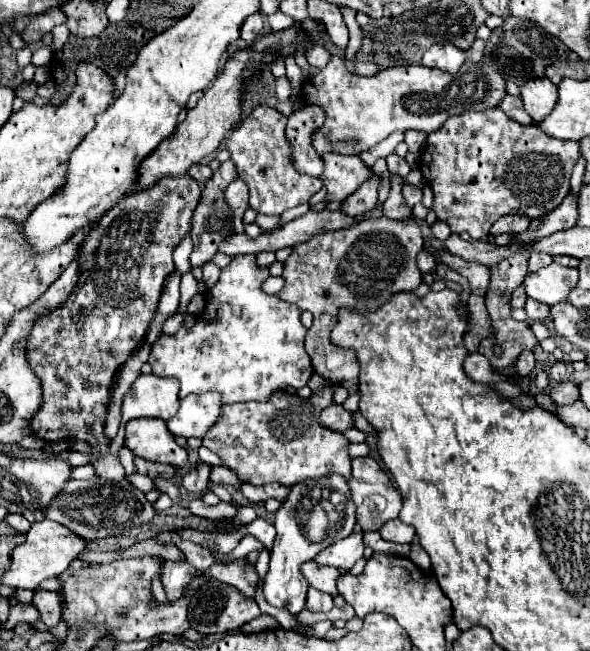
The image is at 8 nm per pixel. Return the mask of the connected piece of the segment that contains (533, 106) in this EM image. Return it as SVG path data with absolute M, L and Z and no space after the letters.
M547 77L531 79L519 87L519 97L525 111L539 121L541 117L547 117L557 103L557 85L553 85Z

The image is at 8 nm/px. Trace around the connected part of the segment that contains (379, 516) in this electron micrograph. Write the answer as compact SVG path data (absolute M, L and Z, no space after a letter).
M359 457L353 459L353 475L349 481L351 499L355 503L357 525L361 531L379 531L389 519L395 519L401 511L401 495L391 485L391 479L381 469L381 465L373 457Z

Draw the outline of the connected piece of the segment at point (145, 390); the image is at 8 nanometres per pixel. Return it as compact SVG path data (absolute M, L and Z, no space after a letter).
M139 375L123 397L121 405L121 423L118 433L111 440L109 451L119 455L124 444L124 429L127 421L139 417L157 417L167 421L179 409L179 385L175 377L157 377L157 375Z

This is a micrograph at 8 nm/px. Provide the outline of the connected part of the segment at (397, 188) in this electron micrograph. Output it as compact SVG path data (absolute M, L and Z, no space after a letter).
M391 173L391 193L383 203L383 215L393 221L407 221L409 217L413 217L409 205L401 195L401 187L403 187L403 177L397 173Z

